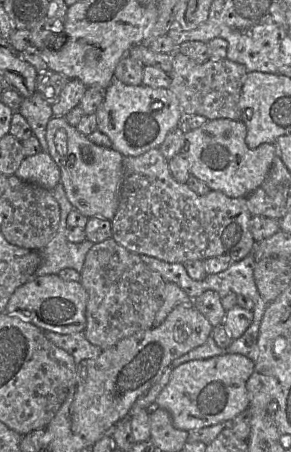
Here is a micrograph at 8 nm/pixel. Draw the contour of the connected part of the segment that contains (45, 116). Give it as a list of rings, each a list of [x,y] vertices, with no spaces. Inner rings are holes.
[[[38,91],[32,96],[24,97],[18,112],[29,123],[33,135],[40,142],[43,152],[48,152],[46,141],[46,129],[49,120],[53,117],[52,105],[50,105]]]

